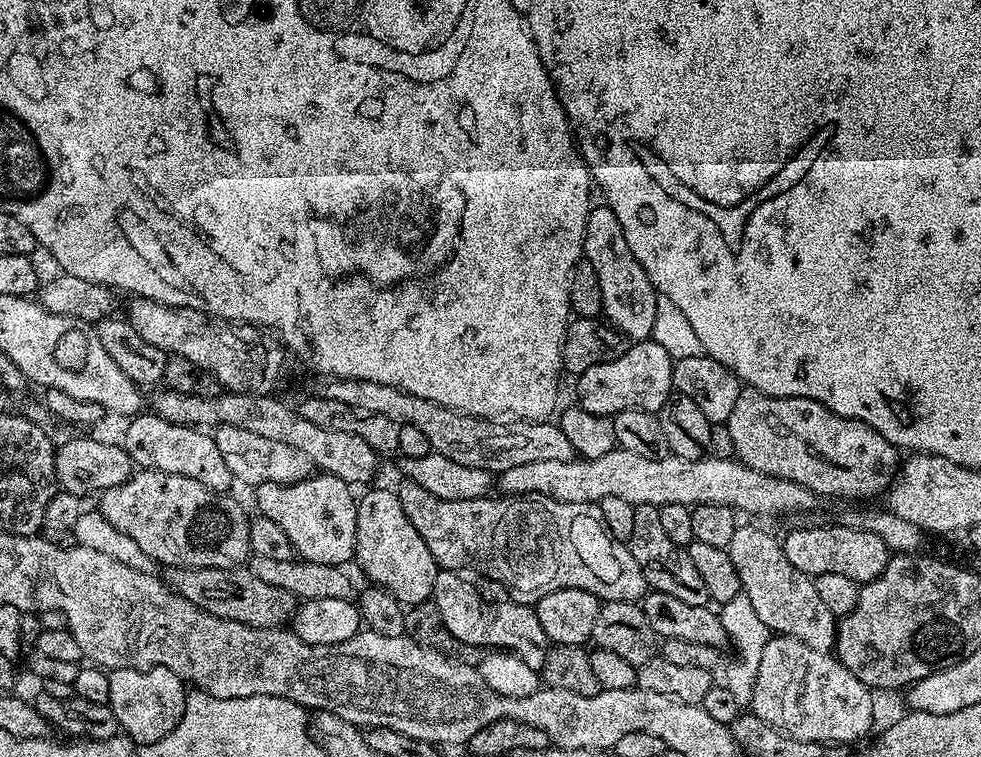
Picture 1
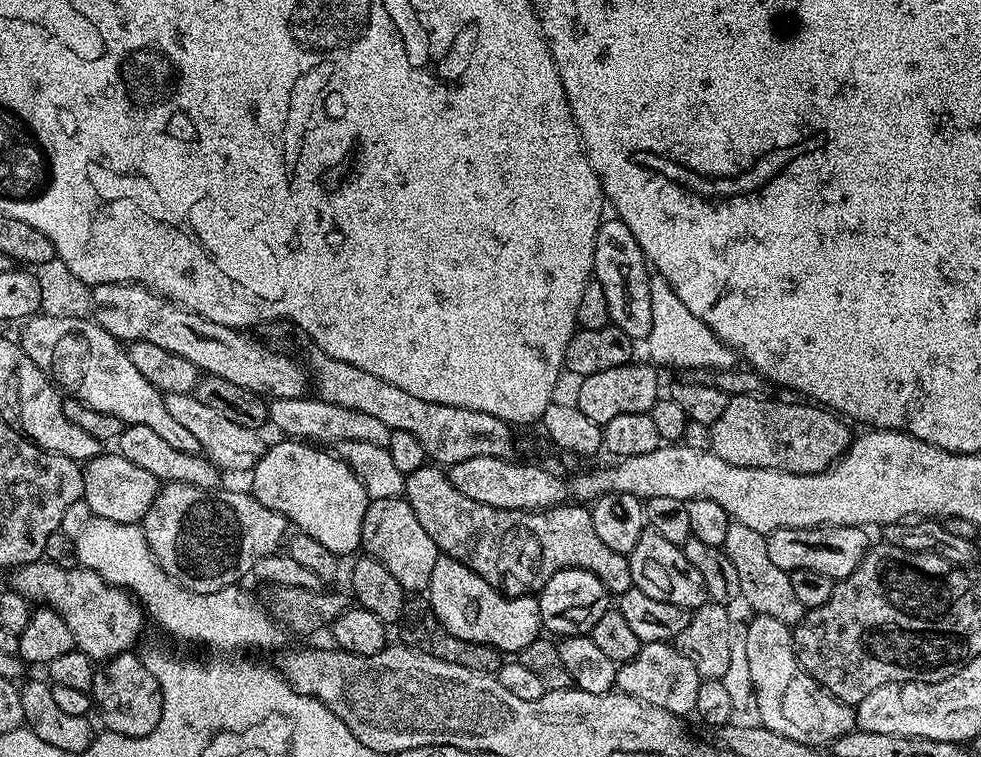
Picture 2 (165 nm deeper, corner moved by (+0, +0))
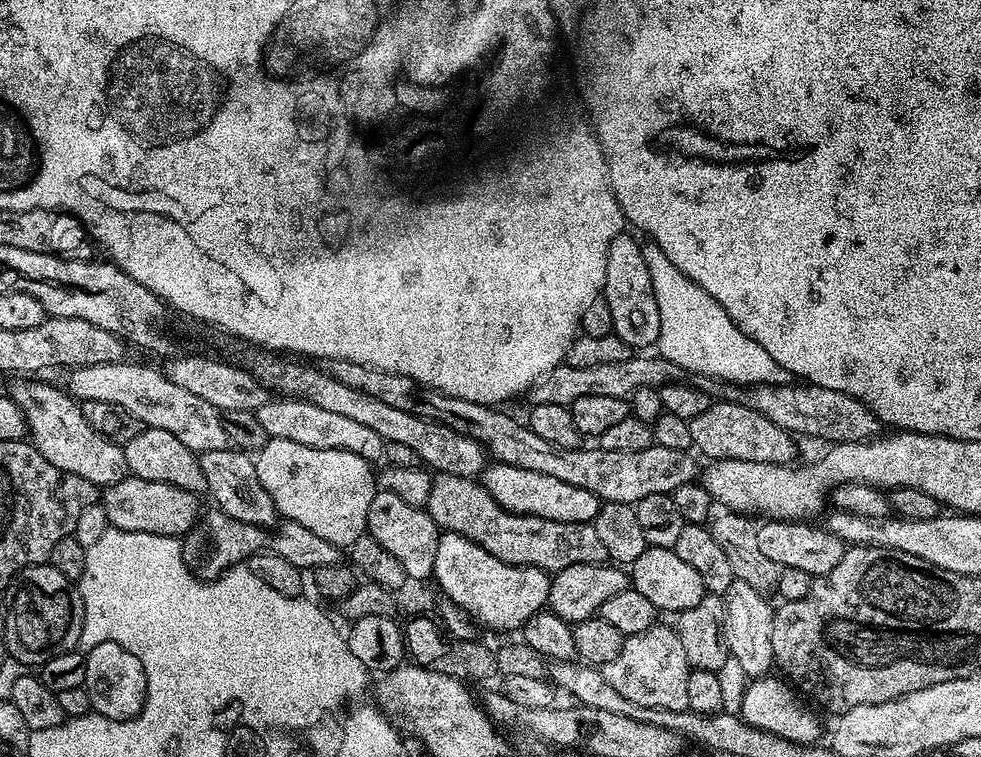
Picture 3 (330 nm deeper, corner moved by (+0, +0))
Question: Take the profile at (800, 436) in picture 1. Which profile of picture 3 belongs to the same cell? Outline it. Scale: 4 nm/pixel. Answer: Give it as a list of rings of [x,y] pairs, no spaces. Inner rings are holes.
[[[728,400],[713,402],[710,410],[698,414],[698,418],[688,421],[688,425],[692,448],[701,457],[709,456],[709,461],[741,460],[786,465],[791,465],[795,461],[792,459],[796,456],[797,441],[793,433],[774,426],[770,418],[758,414],[758,410],[750,410],[744,404],[732,404]]]

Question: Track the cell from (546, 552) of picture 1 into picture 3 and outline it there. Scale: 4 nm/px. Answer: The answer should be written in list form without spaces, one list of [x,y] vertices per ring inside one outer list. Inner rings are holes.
[[[445,472],[433,475],[432,489],[428,499],[426,511],[430,518],[441,530],[462,534],[462,538],[474,541],[482,550],[494,554],[507,564],[517,564],[523,568],[540,568],[549,574],[562,571],[566,566],[575,564],[602,564],[608,560],[606,546],[598,538],[598,530],[595,523],[575,524],[574,522],[558,522],[557,520],[547,520],[537,516],[516,516],[513,512],[508,512],[490,498],[490,494],[484,488],[479,479],[466,476],[455,476]]]

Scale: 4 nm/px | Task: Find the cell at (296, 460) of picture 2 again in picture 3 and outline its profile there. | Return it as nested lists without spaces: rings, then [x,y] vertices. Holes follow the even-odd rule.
[[[269,438],[266,446],[262,446],[259,452],[255,453],[254,459],[258,470],[258,482],[266,486],[266,494],[274,498],[277,513],[285,521],[306,526],[306,530],[318,534],[318,538],[326,538],[326,542],[334,542],[342,550],[351,549],[353,542],[367,533],[370,502],[378,491],[378,480],[369,461],[358,458],[358,454],[350,454],[346,450],[314,450],[314,446],[286,442],[286,438]]]

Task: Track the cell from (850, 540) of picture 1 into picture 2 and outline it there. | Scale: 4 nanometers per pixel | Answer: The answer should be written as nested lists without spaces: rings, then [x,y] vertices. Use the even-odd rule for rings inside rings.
[[[838,526],[837,528],[783,528],[767,533],[766,554],[770,554],[770,562],[783,572],[791,574],[794,570],[818,570],[818,574],[826,574],[832,581],[845,580],[862,562],[862,558],[870,547],[867,531],[864,528]]]

